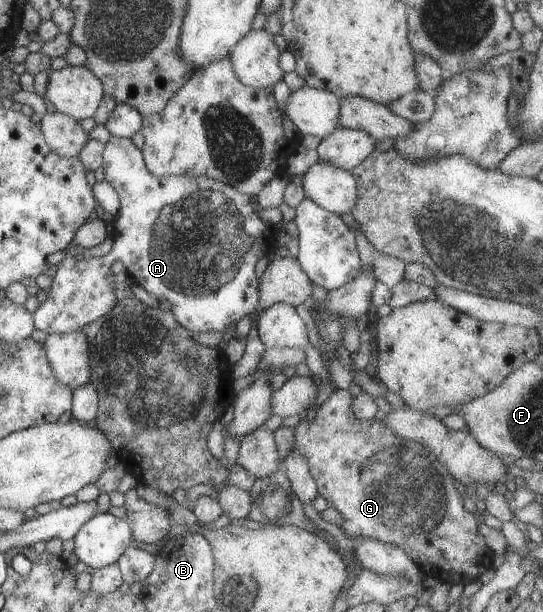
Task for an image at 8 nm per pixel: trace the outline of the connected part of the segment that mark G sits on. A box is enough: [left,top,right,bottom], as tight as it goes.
[292,388,492,588]

